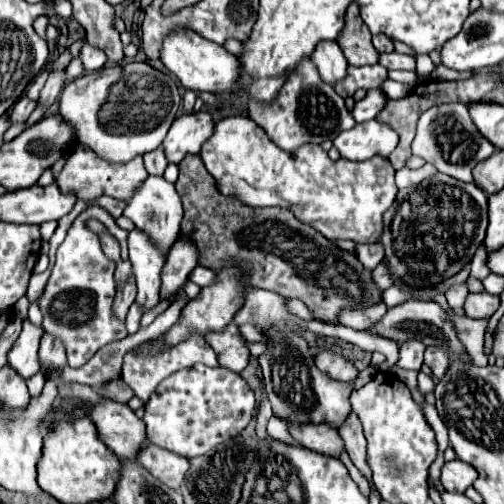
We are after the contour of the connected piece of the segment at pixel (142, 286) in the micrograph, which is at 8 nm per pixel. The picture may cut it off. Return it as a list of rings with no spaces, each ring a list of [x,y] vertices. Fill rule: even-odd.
[[[136,228],[129,232],[128,249],[130,249],[130,263],[132,263],[132,273],[138,285],[138,295],[136,303],[144,309],[150,311],[152,307],[158,305],[160,297],[160,271],[166,261],[166,257],[158,251],[152,249],[148,243],[146,233],[136,233]]]

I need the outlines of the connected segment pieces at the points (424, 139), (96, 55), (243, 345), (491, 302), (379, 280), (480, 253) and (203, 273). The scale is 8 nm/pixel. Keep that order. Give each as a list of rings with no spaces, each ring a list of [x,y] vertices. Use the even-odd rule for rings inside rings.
[[[462,103],[434,105],[428,111],[424,111],[418,119],[418,131],[412,141],[412,153],[426,159],[428,163],[436,165],[438,171],[442,171],[458,181],[470,183],[474,179],[472,169],[480,161],[488,159],[492,155],[492,151],[494,151],[494,147],[478,133],[478,129],[474,129],[468,107]]]
[[[88,43],[82,45],[82,49],[80,49],[80,59],[82,59],[82,65],[84,65],[86,71],[98,71],[98,69],[102,69],[102,67],[106,65],[106,61],[108,61],[108,57],[106,57],[106,53],[104,53],[102,49],[98,49],[98,47],[94,47],[94,45],[88,45]]]
[[[230,323],[222,333],[208,333],[206,341],[218,355],[222,367],[240,373],[250,361],[250,349],[236,323]]]
[[[486,291],[470,293],[464,303],[464,311],[472,319],[488,319],[498,311],[498,307],[500,307],[500,297],[490,295]]]
[[[380,263],[380,265],[372,271],[372,279],[374,279],[374,283],[378,285],[378,289],[380,289],[380,291],[388,289],[388,287],[394,283],[394,279],[390,277],[390,271],[386,269],[386,265],[384,265],[384,263]]]
[[[481,245],[477,249],[476,253],[474,254],[474,257],[472,257],[472,261],[470,262],[470,275],[480,276],[480,280],[483,280],[490,274],[490,270],[486,264],[487,256],[488,253],[486,248],[484,247],[484,245]]]
[[[198,265],[198,267],[192,271],[190,281],[194,281],[194,283],[200,285],[200,287],[206,287],[206,285],[212,285],[212,283],[216,281],[216,273],[210,271],[210,269],[206,269],[206,267],[200,267],[200,265]],[[194,273],[198,273],[198,275],[194,275]]]

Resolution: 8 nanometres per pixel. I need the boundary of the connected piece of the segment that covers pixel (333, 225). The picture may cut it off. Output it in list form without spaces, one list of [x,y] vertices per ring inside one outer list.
[[[242,115],[218,121],[212,137],[202,145],[200,157],[208,173],[218,181],[222,195],[236,195],[252,207],[288,207],[302,223],[312,225],[328,239],[376,243],[378,233],[382,233],[382,213],[398,193],[394,169],[386,157],[376,155],[360,163],[330,161],[320,145],[304,145],[294,153],[286,153],[266,137],[262,127]]]

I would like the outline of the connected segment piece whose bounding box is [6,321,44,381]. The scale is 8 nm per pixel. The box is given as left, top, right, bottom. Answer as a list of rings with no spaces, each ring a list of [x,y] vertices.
[[[30,321],[24,323],[20,337],[8,351],[8,367],[14,369],[24,381],[34,377],[38,369],[38,341],[44,335],[42,327],[34,327]]]

